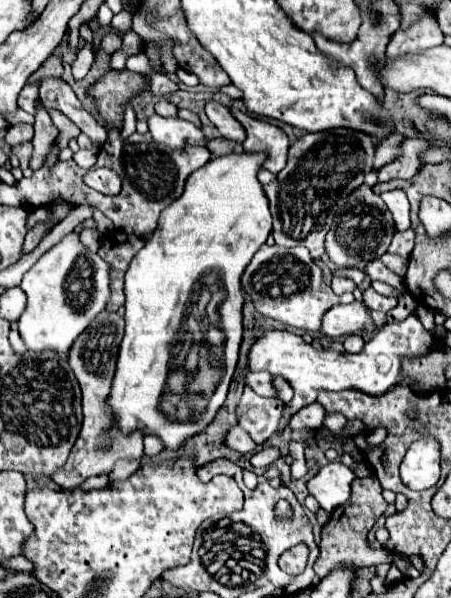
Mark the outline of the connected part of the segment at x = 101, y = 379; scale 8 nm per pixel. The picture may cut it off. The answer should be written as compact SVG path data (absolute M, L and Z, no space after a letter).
M100 312L90 326L78 336L74 342L70 354L68 354L68 364L72 366L80 388L82 388L82 406L84 406L84 424L80 430L80 436L68 456L68 462L64 464L62 470L52 474L52 480L60 488L78 488L86 478L90 476L100 476L100 474L110 474L114 464L118 460L138 460L142 456L142 438L136 432L134 436L122 436L116 430L116 424L110 416L110 412L104 408L104 398L108 396L110 382L116 370L116 346L120 348L124 336L124 318L118 314L110 312Z

